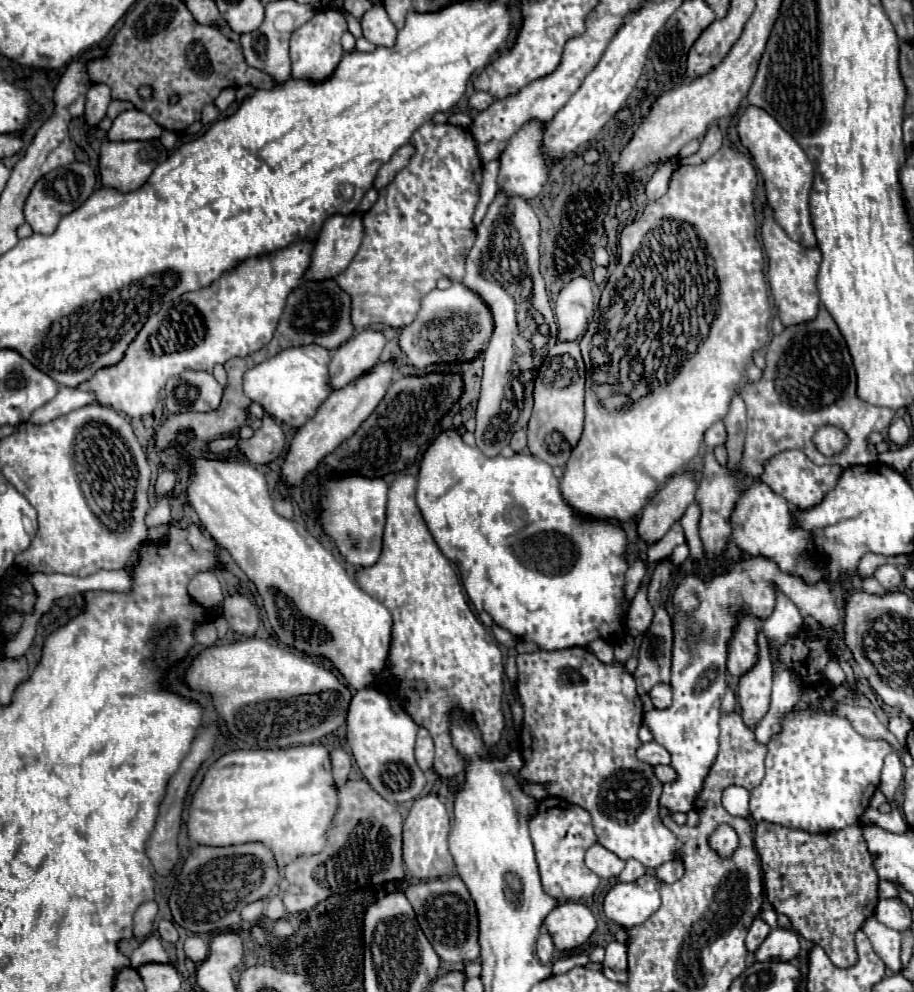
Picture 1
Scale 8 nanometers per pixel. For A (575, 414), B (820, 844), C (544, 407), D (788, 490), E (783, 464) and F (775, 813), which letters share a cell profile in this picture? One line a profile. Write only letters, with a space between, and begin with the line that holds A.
A C
B
D E
F

